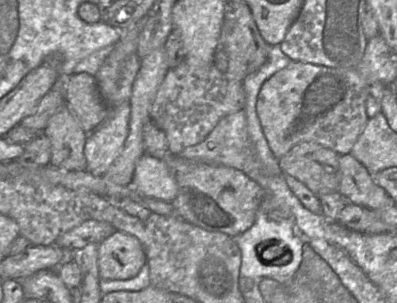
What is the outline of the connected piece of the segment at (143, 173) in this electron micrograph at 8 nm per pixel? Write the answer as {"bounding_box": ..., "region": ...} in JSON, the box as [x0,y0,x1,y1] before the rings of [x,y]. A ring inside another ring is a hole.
{"bounding_box":[131,154,178,203],"region":[[[148,154],[137,160],[131,185],[146,196],[168,203],[178,194],[177,181],[167,164]]]}

